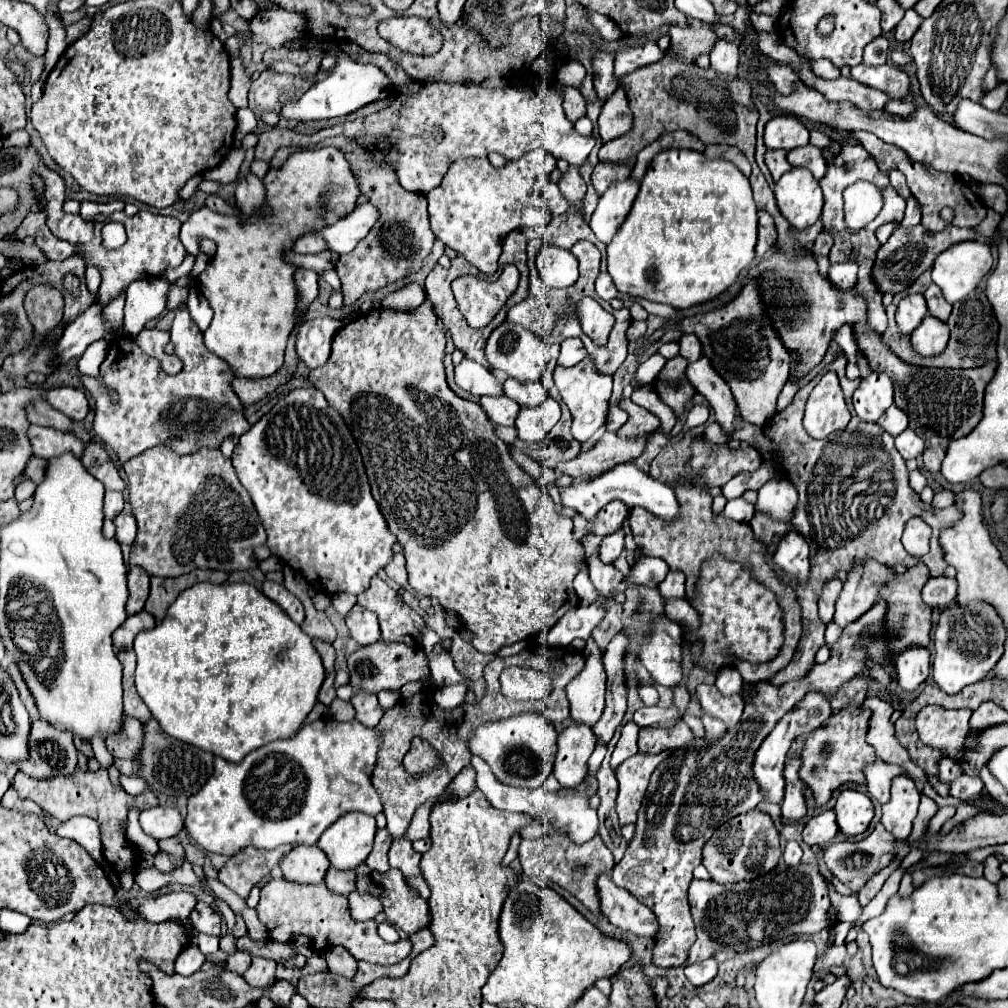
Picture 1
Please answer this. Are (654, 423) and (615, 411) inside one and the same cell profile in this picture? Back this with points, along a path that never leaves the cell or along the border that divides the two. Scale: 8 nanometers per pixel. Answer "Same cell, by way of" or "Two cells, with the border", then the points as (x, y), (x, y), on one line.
Two cells, with the border (614, 435), (628, 421), (629, 418), (629, 414), (620, 406), (620, 403)

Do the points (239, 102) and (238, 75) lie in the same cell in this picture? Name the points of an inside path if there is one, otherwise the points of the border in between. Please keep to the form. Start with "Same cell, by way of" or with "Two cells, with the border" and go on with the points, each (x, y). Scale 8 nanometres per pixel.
Same cell, by way of (238, 89)

